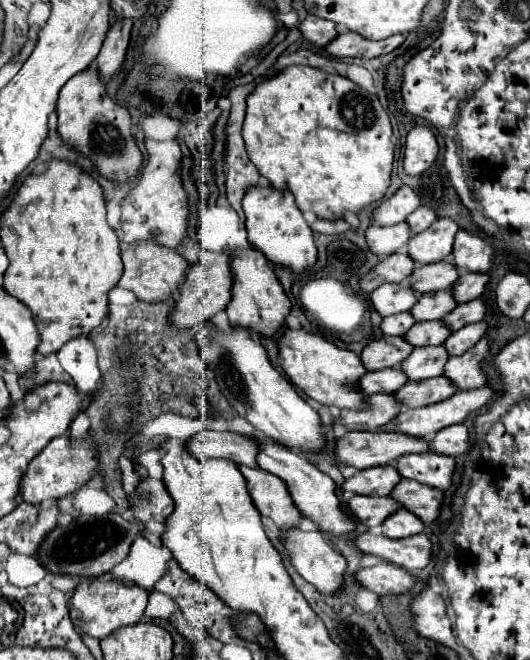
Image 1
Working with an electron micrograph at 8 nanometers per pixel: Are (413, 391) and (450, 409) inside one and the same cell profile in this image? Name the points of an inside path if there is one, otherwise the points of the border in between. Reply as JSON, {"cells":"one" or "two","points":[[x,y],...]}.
{"cells":"two","points":[[403,408],[421,409],[422,407],[436,405],[437,402],[444,402],[447,398],[453,396],[458,389]]}

